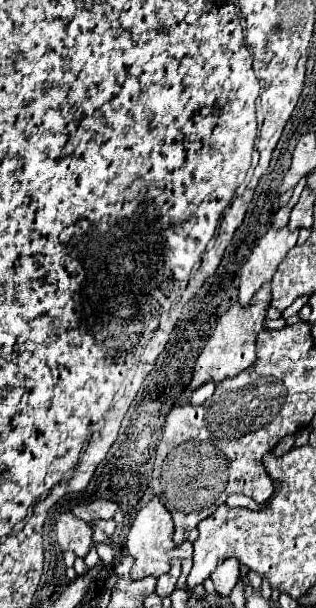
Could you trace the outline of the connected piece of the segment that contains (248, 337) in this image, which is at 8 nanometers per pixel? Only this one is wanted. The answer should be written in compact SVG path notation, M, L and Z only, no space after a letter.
M263 284L259 288L259 292L255 292L255 296L251 298L251 304L247 308L243 308L239 302L235 302L219 318L213 336L207 340L205 348L201 350L201 354L195 360L195 368L193 368L193 378L191 378L189 390L197 390L205 382L219 384L225 378L237 376L239 372L243 372L245 368L249 368L255 362L257 334L263 330L263 320L265 320L267 308L269 308L269 300L271 300L271 286L269 284Z

